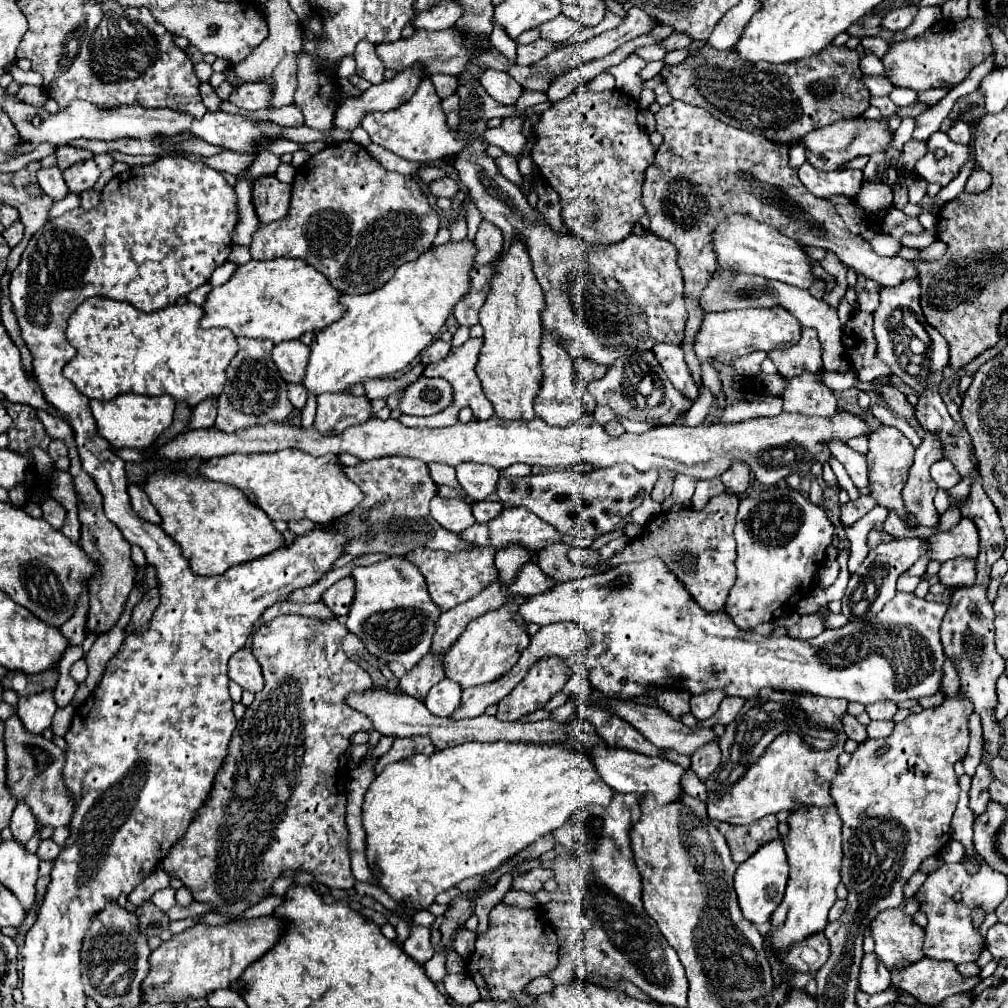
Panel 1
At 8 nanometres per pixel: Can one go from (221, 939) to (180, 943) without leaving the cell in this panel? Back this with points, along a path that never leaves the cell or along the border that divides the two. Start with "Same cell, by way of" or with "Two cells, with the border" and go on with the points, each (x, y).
Same cell, by way of (200, 932)

